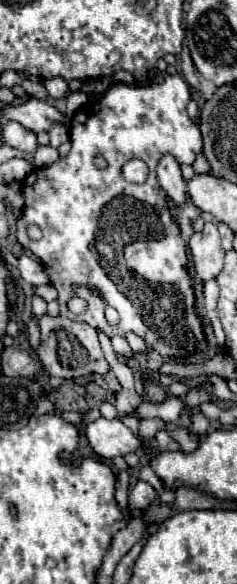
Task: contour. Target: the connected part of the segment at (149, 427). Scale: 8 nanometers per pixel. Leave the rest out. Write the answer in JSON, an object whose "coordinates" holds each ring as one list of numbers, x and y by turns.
{"coordinates":[[159,418,153,420,141,420,141,436,145,440,153,440,153,436,159,432,159,428,163,426,163,422]]}

